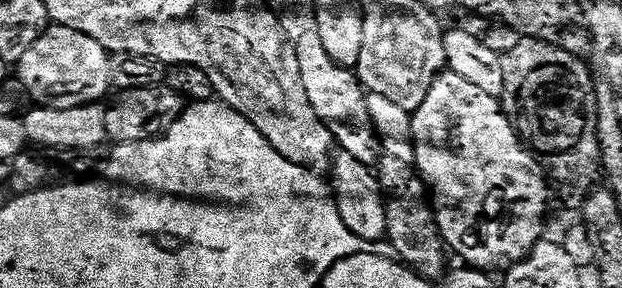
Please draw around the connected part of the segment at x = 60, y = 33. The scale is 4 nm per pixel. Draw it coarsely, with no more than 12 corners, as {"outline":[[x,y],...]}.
{"outline":[[50,25],[16,78],[34,104],[71,109],[111,91],[110,52]]}

